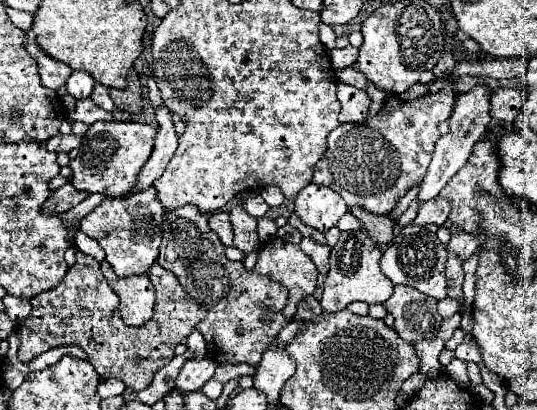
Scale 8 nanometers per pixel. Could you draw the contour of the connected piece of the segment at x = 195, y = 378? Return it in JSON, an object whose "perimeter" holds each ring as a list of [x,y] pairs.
{"perimeter":[[[211,358],[187,360],[175,382],[177,390],[181,390],[181,392],[201,390],[201,386],[215,374],[215,368],[217,368],[217,362],[213,362]]]}

